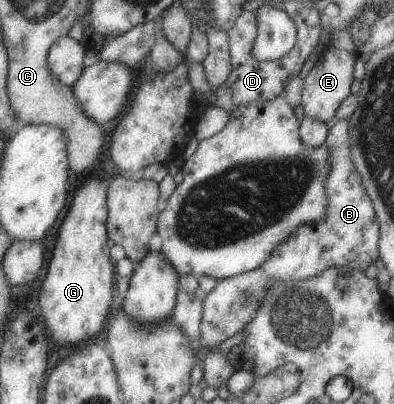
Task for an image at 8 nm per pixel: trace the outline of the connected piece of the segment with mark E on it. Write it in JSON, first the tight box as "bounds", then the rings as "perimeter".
{"bounds":[300,46,355,125],"perimeter":[[[329,46],[320,53],[311,70],[303,78],[300,104],[304,116],[317,118],[328,125],[332,122],[335,110],[339,108],[343,98],[351,92],[349,88],[353,82],[355,56],[347,51],[336,50]]]}

